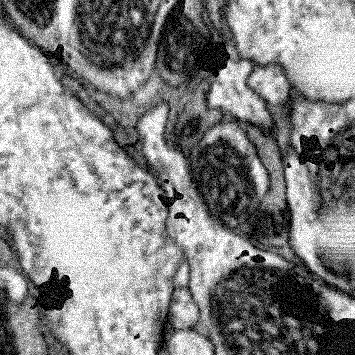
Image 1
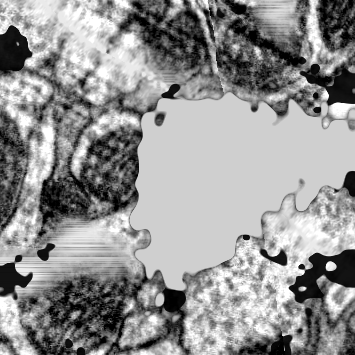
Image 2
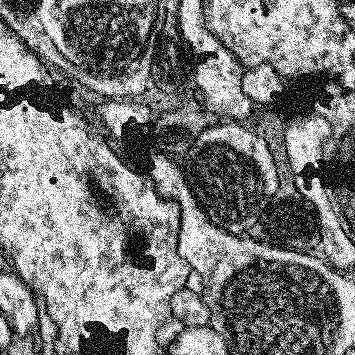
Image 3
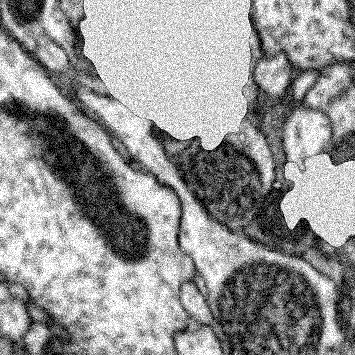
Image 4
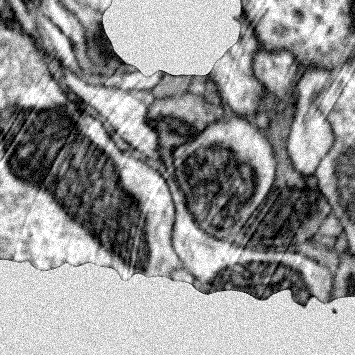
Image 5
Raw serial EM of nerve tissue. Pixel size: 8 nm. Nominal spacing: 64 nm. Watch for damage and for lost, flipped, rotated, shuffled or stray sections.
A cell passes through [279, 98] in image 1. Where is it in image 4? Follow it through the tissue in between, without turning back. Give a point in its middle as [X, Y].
[274, 75]

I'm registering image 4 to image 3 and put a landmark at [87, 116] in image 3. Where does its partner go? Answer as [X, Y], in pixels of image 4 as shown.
[86, 112]

